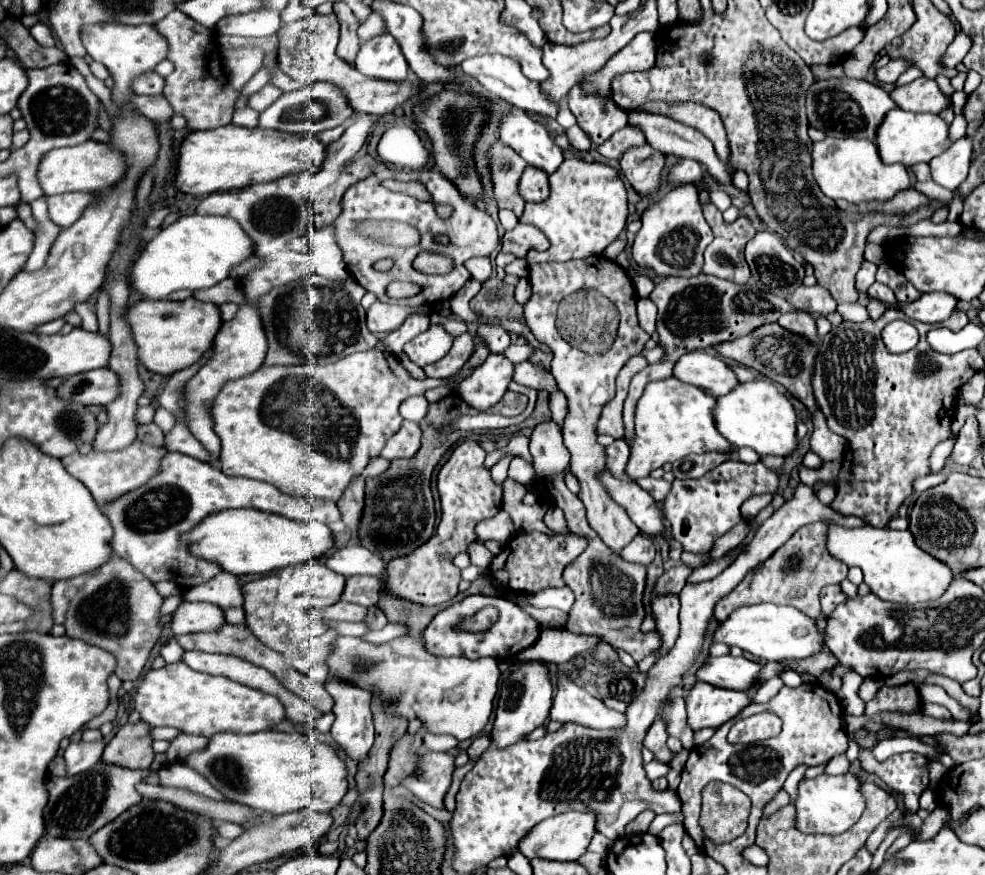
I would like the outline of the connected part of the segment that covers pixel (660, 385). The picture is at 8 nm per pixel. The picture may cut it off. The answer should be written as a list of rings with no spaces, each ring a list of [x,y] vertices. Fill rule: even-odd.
[[[676,378],[658,380],[658,382],[648,384],[648,388],[644,390],[644,394],[638,400],[638,406],[636,406],[636,436],[632,440],[630,460],[628,460],[628,466],[626,466],[628,476],[632,480],[644,478],[654,468],[660,468],[666,462],[674,462],[674,460],[684,458],[688,454],[702,454],[702,452],[730,452],[732,454],[736,450],[736,446],[730,444],[718,432],[718,428],[714,424],[714,416],[712,416],[714,404],[716,404],[716,398],[712,398],[704,390],[700,390],[696,386],[690,386],[690,384],[684,384],[684,382],[676,380]]]

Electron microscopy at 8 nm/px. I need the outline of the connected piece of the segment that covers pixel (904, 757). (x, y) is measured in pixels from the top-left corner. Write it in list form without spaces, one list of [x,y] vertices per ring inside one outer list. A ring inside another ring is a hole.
[[[860,750],[862,768],[868,774],[876,774],[882,784],[896,790],[902,796],[906,812],[918,812],[918,798],[928,788],[928,770],[926,758],[916,752],[896,754],[884,762],[876,762],[872,752]]]

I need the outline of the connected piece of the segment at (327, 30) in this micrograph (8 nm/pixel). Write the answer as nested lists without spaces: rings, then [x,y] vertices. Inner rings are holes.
[[[314,14],[304,20],[298,20],[294,24],[288,24],[284,32],[280,34],[280,48],[278,48],[278,64],[284,74],[290,78],[296,78],[302,86],[308,86],[316,80],[328,80],[332,84],[338,84],[344,92],[344,96],[350,100],[354,112],[364,114],[388,114],[394,112],[398,106],[402,106],[406,100],[420,94],[424,84],[418,78],[408,78],[402,82],[390,82],[390,80],[372,80],[356,70],[354,64],[346,62],[336,54],[338,46],[338,20],[334,14],[322,16]]]

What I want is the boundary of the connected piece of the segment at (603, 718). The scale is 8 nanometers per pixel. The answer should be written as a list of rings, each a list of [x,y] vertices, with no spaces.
[[[568,670],[556,672],[556,696],[550,718],[560,722],[576,722],[598,730],[624,728],[624,714],[606,708],[602,700],[580,688],[570,678]]]

